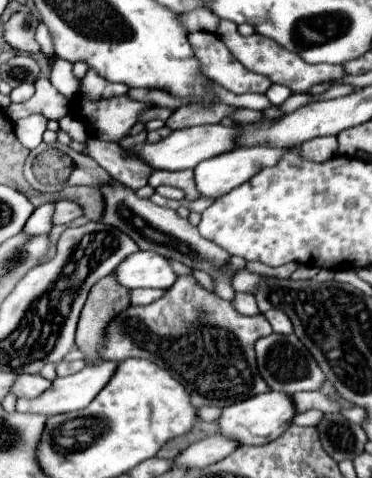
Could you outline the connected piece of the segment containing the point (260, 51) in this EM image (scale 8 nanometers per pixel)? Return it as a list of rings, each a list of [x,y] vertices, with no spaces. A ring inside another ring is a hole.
[[[220,21],[220,27],[216,31],[216,35],[228,45],[230,53],[250,71],[254,73],[262,73],[266,77],[270,77],[272,83],[280,83],[286,85],[288,89],[292,89],[294,93],[306,93],[310,87],[324,83],[324,81],[332,81],[332,79],[342,79],[346,77],[346,71],[342,65],[310,65],[306,61],[302,61],[296,53],[290,53],[282,47],[278,47],[276,41],[270,41],[266,37],[258,37],[258,35],[250,35],[250,37],[242,37],[236,31],[236,25],[232,21]]]

